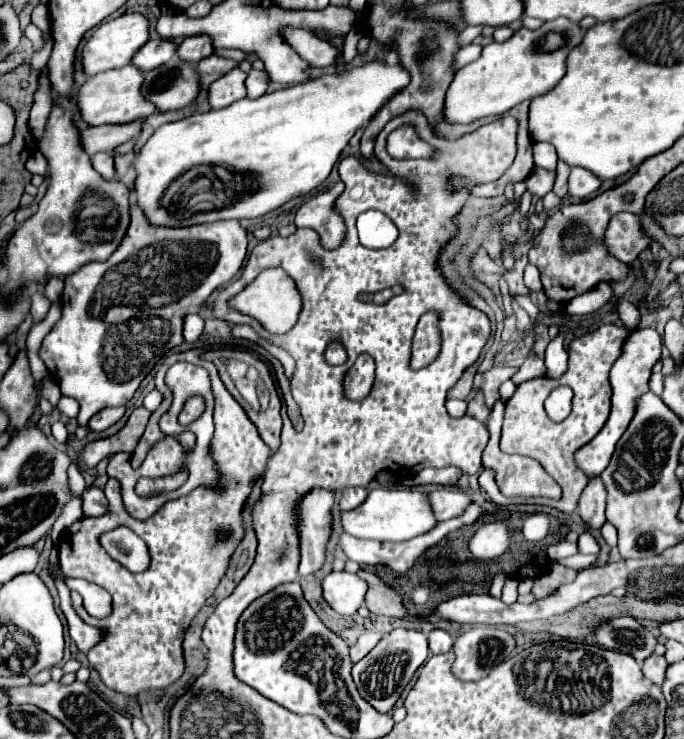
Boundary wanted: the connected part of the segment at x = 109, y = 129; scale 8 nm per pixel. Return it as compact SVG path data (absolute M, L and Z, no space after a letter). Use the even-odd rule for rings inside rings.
M143 119L123 123L123 125L99 125L99 127L87 127L81 131L83 149L87 149L89 155L95 155L99 151L113 151L121 143L139 137Z

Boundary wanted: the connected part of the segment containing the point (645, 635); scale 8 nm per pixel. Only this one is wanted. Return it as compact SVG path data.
M617 617L615 621L603 625L593 635L593 641L605 645L607 649L629 653L637 661L651 657L657 645L657 637L633 617Z

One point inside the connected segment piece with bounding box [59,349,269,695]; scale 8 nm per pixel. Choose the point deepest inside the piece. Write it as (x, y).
(191, 540)

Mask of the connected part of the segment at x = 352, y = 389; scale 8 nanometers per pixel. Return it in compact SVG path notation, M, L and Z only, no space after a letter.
M363 353L357 357L353 367L345 373L345 379L343 379L345 397L349 397L351 401L361 401L371 391L373 379L375 379L373 377L373 359L367 353Z

